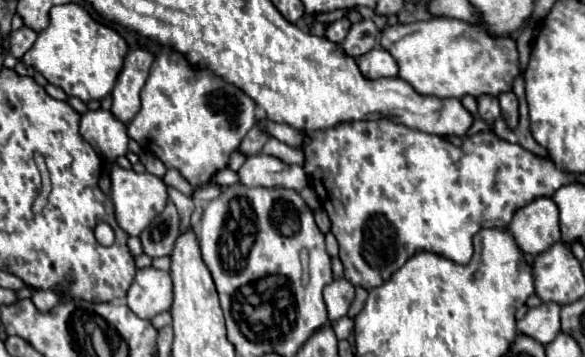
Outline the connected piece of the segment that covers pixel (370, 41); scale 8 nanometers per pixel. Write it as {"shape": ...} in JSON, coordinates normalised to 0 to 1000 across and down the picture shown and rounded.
{"shape":[[[619,53],[612,64],[605,64],[598,76],[598,92],[591,98],[585,132],[595,154],[602,160],[615,160],[619,148],[632,143],[643,120],[643,98],[646,98],[646,81],[639,70],[639,59],[632,53]]]}

